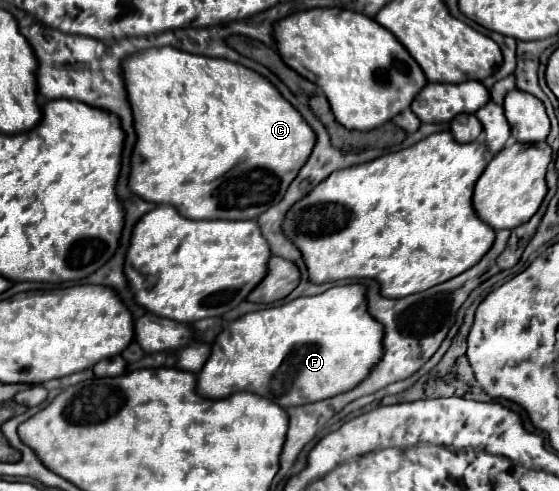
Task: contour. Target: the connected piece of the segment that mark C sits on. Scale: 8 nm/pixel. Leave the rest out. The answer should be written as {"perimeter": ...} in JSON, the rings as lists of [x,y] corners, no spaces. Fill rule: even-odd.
{"perimeter":[[[162,46],[128,56],[122,62],[122,78],[136,128],[128,188],[146,202],[174,206],[184,218],[258,218],[282,200],[292,176],[312,152],[312,130],[304,118],[264,76],[242,64]]]}

